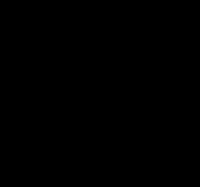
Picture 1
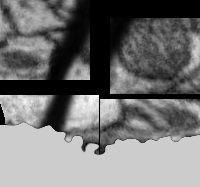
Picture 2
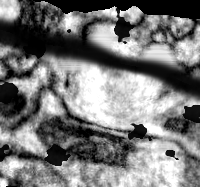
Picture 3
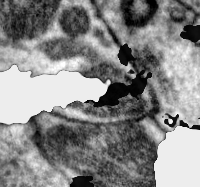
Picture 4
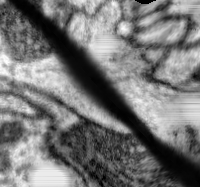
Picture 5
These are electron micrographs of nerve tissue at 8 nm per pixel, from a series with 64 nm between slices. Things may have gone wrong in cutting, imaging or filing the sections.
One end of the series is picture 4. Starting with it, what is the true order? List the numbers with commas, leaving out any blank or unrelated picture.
4, 5, 3, 2

